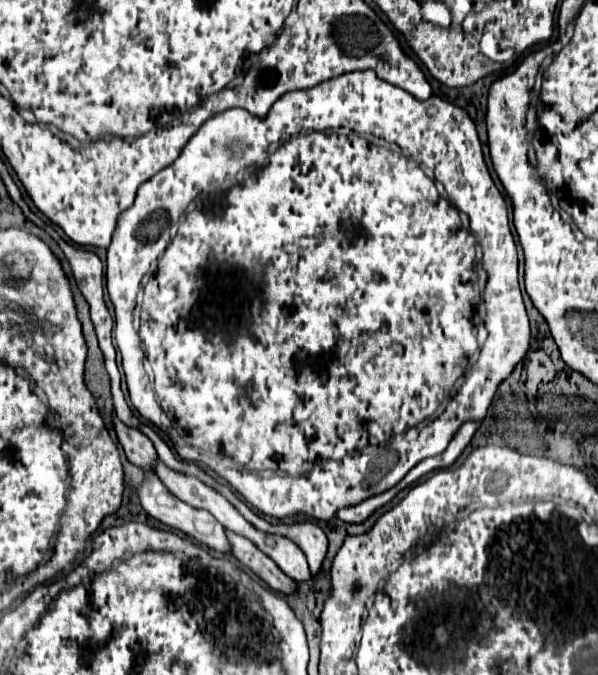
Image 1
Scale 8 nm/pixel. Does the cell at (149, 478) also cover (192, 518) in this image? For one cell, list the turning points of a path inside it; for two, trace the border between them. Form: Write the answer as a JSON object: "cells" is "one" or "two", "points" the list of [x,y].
{"cells":"one","points":[[146,499],[162,511]]}

